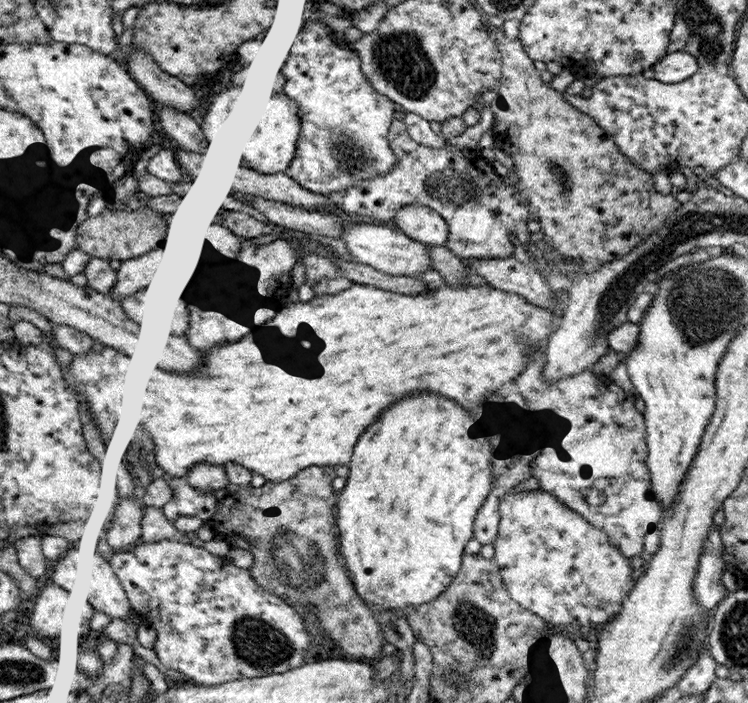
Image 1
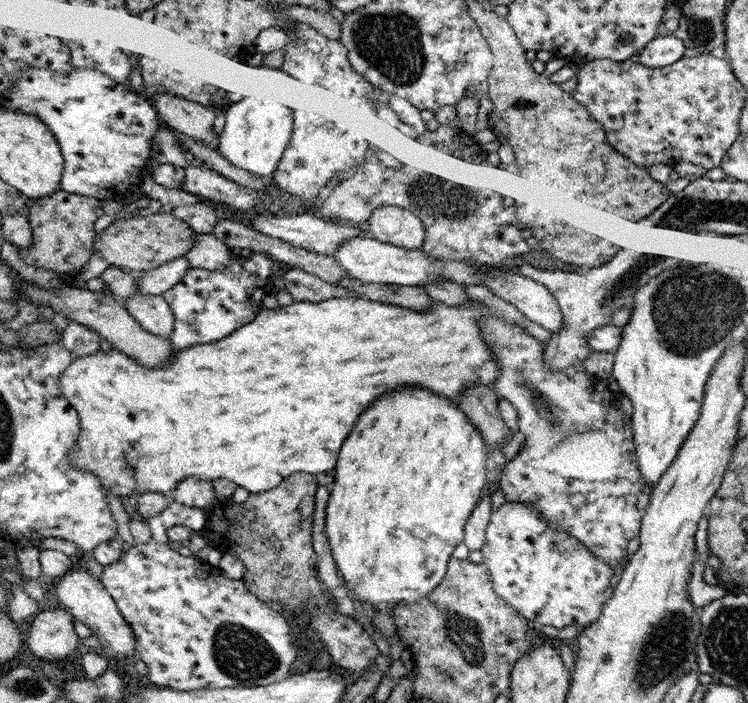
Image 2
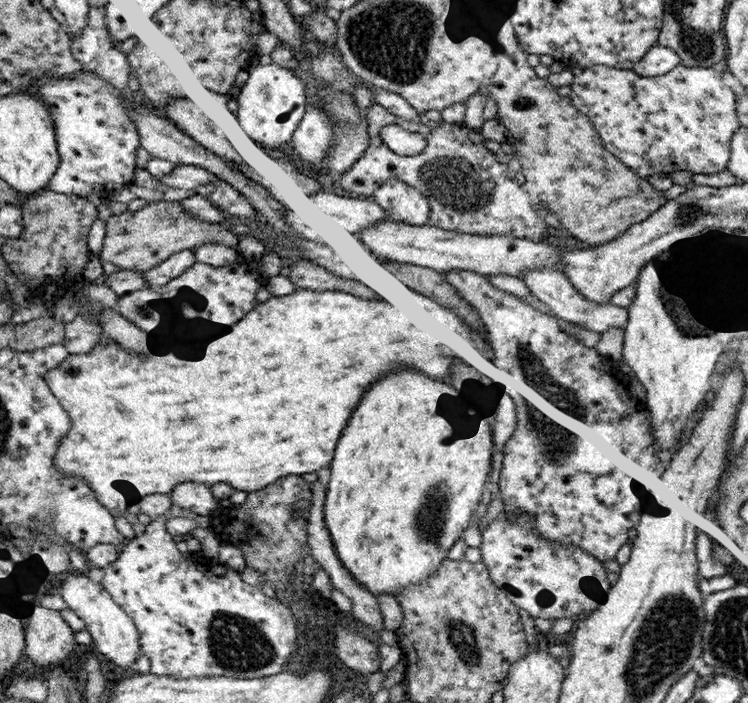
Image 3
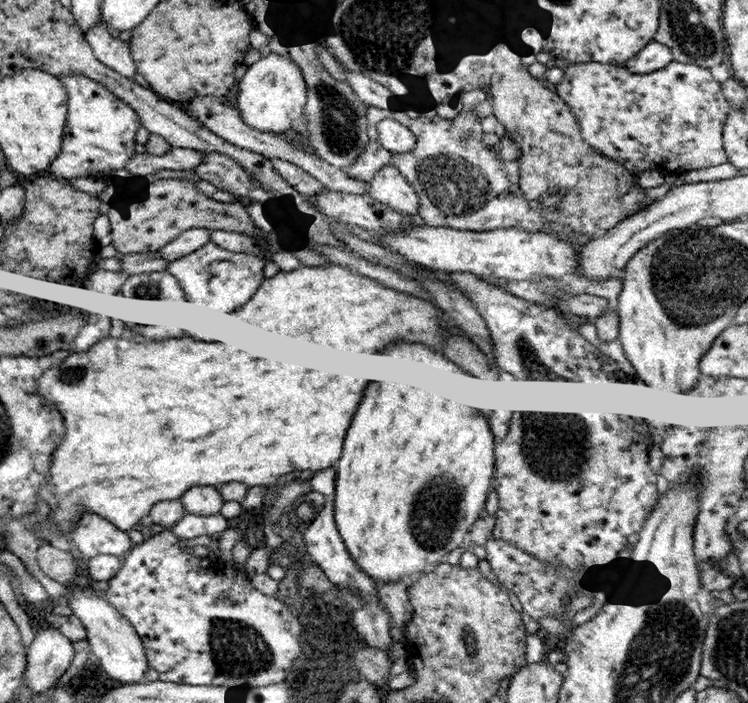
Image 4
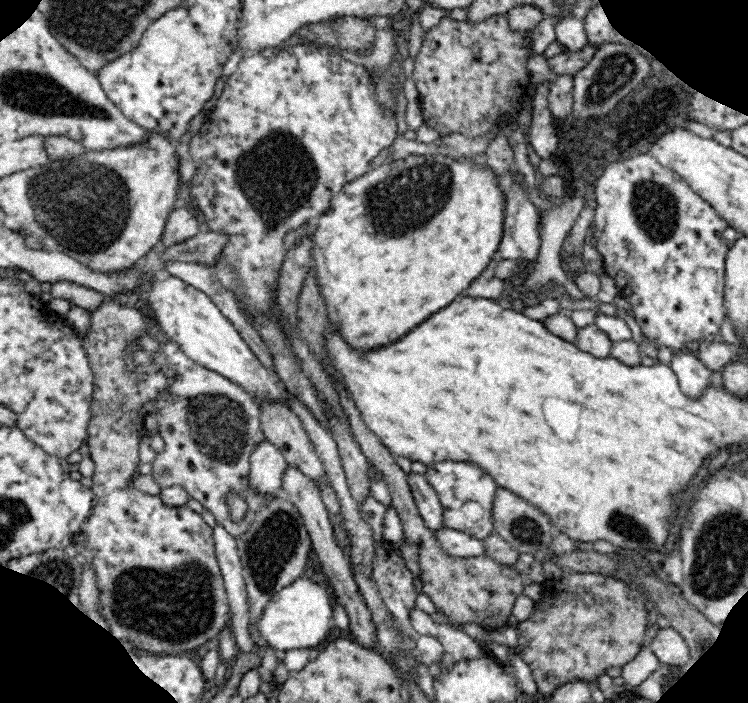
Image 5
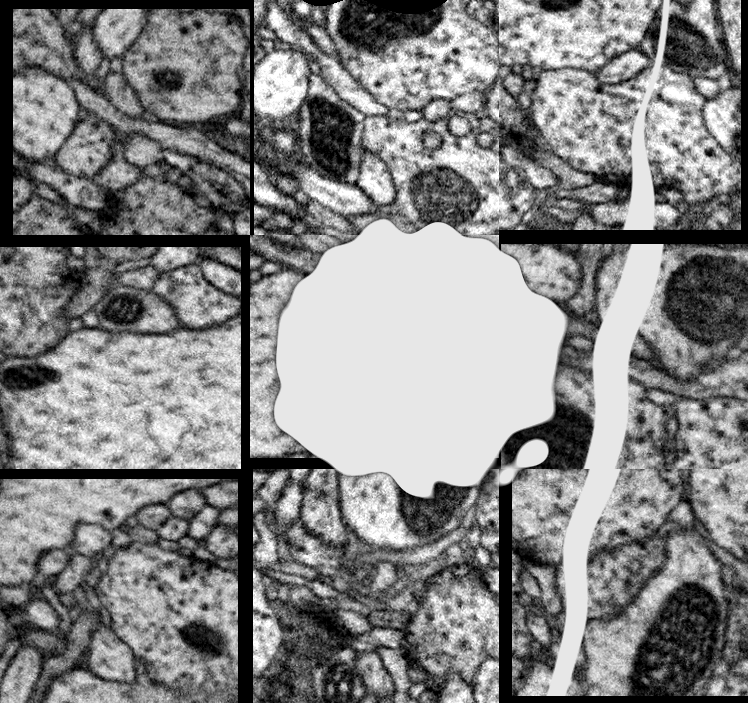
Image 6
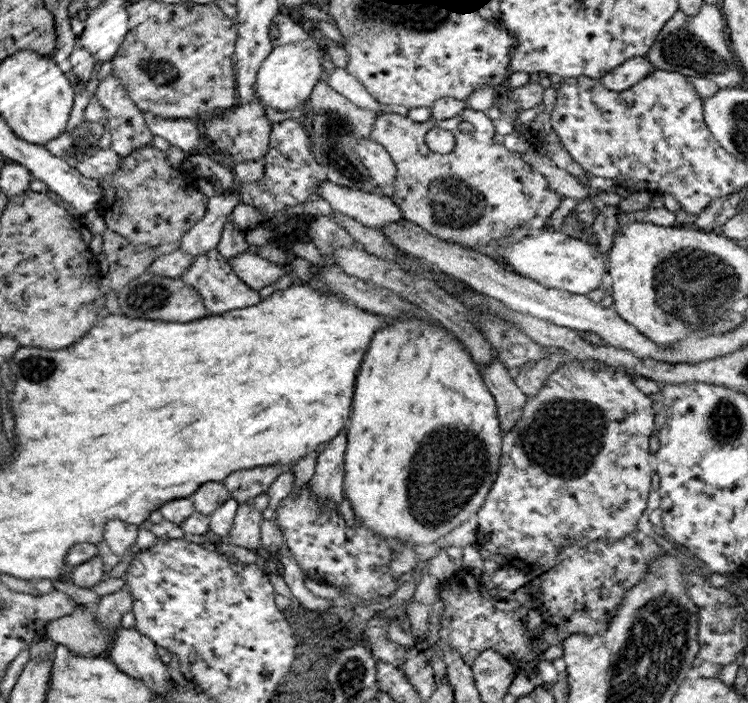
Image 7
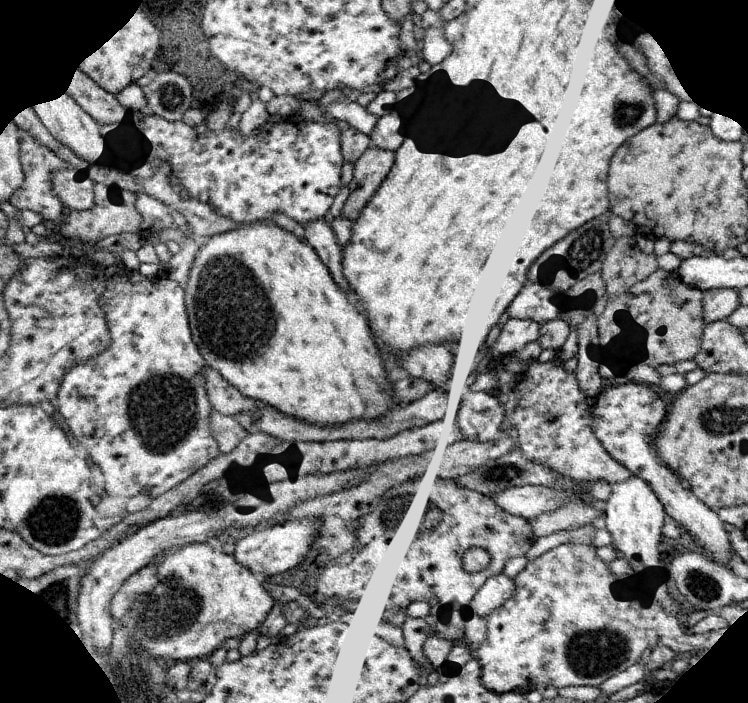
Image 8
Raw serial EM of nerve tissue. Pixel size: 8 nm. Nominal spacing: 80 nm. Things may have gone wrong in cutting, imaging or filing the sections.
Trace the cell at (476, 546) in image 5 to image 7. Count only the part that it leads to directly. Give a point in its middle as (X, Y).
(204, 238)

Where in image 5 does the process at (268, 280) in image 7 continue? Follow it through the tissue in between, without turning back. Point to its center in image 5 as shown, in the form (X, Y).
(425, 498)

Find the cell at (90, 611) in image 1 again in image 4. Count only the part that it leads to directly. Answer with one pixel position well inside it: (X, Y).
(50, 654)

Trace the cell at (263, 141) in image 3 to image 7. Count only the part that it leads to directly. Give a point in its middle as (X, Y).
(288, 76)

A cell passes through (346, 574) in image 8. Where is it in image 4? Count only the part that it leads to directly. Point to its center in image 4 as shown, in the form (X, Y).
(462, 185)

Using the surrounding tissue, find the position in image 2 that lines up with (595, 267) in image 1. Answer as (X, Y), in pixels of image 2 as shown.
(586, 275)

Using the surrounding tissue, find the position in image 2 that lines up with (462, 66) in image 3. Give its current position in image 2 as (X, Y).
(458, 67)

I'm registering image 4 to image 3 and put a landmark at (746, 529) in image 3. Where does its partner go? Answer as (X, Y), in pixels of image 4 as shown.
(741, 545)

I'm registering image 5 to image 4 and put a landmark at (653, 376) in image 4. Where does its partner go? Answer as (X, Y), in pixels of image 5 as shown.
(178, 152)

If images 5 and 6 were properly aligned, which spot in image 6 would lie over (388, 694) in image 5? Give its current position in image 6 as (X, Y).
(160, 95)

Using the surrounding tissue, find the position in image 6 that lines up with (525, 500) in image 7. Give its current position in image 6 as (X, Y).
(525, 490)

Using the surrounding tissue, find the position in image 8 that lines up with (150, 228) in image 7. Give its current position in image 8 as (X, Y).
(628, 297)

